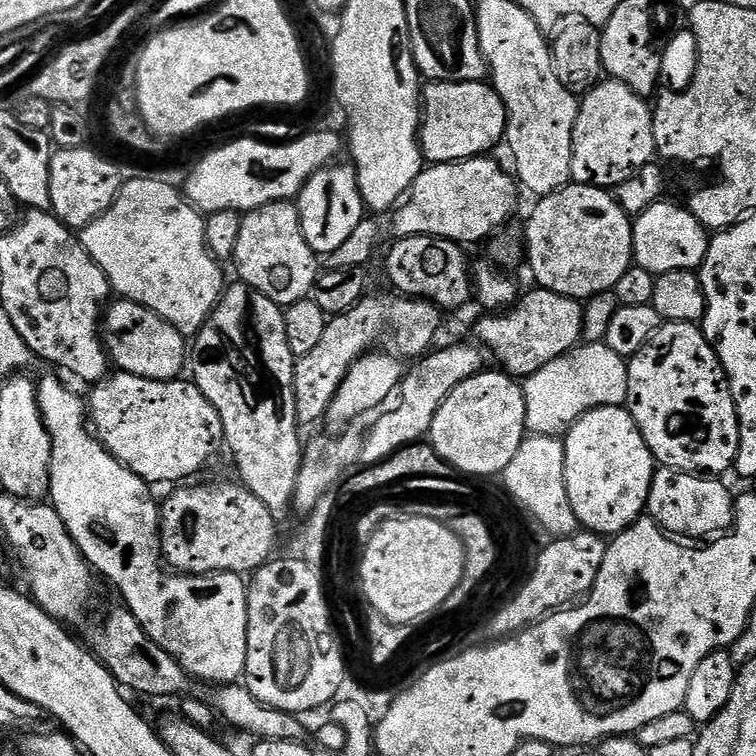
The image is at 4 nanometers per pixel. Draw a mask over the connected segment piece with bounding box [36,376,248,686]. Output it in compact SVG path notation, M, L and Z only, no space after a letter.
M48 376L44 381L39 381L37 387L37 402L40 404L40 412L44 419L46 430L52 439L52 469L50 470L50 503L55 508L56 513L62 518L62 522L66 526L66 530L72 535L72 541L80 547L80 553L84 555L85 560L97 573L100 572L120 591L123 607L134 614L134 618L142 626L142 630L146 630L146 634L154 642L158 642L158 646L162 646L162 650L166 650L166 654L170 654L180 665L184 667L185 672L197 681L209 680L209 685L219 686L221 684L235 684L244 675L244 667L246 666L246 634L248 633L248 584L245 577L239 572L207 572L201 576L190 576L181 574L175 570L169 570L162 563L160 555L160 510L161 505L156 504L156 500L152 497L153 489L142 478L138 478L138 474L134 474L134 470L130 470L122 462L118 462L118 458L114 458L104 449L104 445L96 439L93 429L90 427L89 417L86 415L86 404L83 399L80 400L59 380L56 376Z

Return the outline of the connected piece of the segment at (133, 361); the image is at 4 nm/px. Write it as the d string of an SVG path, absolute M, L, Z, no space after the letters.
M131 302L109 303L102 313L102 339L108 359L121 372L144 376L147 380L174 380L185 371L185 337L161 320L157 312L149 312L140 304Z

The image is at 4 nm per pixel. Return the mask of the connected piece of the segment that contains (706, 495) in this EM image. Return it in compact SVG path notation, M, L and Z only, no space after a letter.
M661 467L652 479L647 515L673 538L687 538L696 542L699 536L712 538L727 533L734 523L734 496L728 493L727 486L720 480L723 479L708 474Z

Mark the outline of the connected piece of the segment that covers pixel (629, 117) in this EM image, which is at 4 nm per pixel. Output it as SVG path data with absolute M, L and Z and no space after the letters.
M611 78L601 79L583 93L572 135L573 181L611 190L626 182L626 178L634 178L642 166L653 163L657 150L652 113L645 97Z

